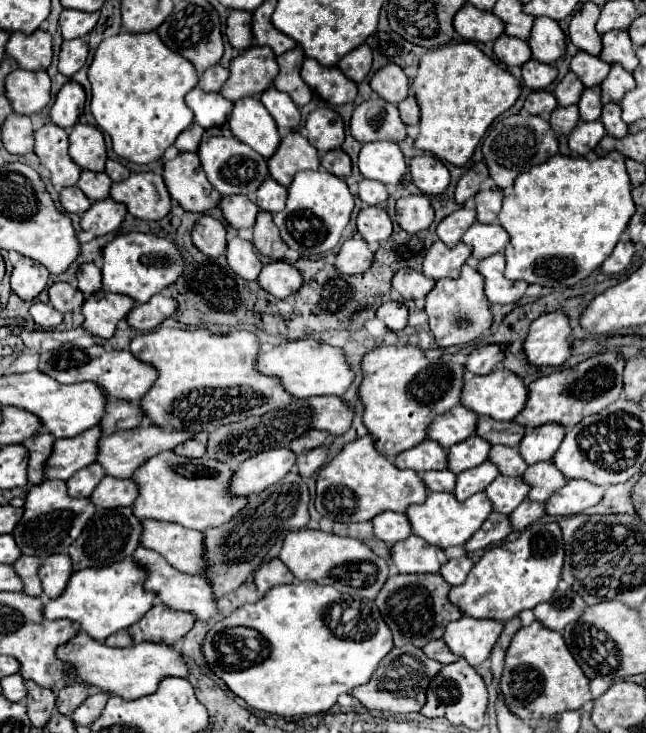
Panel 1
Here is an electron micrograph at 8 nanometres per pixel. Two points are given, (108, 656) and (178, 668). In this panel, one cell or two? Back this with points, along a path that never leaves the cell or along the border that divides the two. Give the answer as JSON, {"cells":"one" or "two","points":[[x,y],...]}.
{"cells":"one","points":[[152,670]]}

